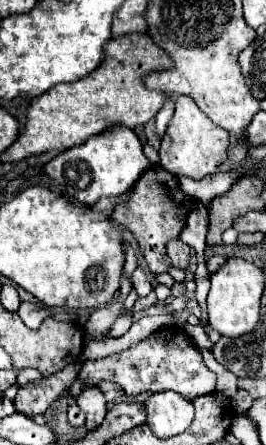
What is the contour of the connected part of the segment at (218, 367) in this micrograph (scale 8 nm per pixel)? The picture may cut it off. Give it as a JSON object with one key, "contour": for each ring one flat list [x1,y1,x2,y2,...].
{"contour":[[198,348,198,352,202,354,204,364,218,376,218,386,216,386,216,390,218,390,218,392,224,392,228,398,232,398,232,396,238,392,238,388,236,388,236,380,238,380,238,378,236,378,232,372,226,372,226,368,222,368,222,364,216,362,216,358,212,356,210,350]]}

